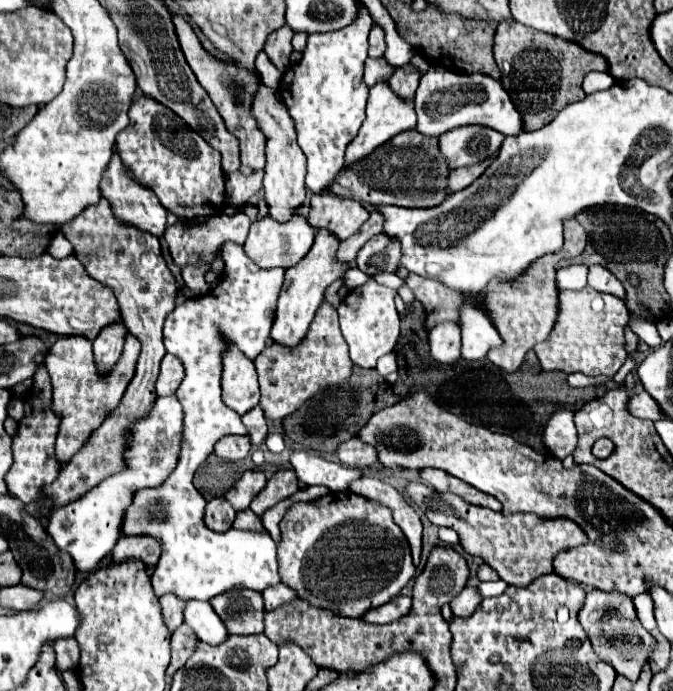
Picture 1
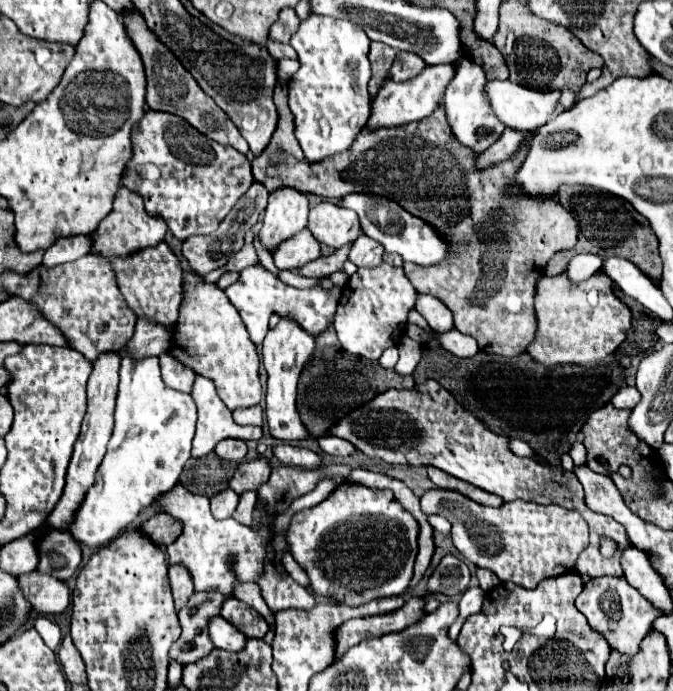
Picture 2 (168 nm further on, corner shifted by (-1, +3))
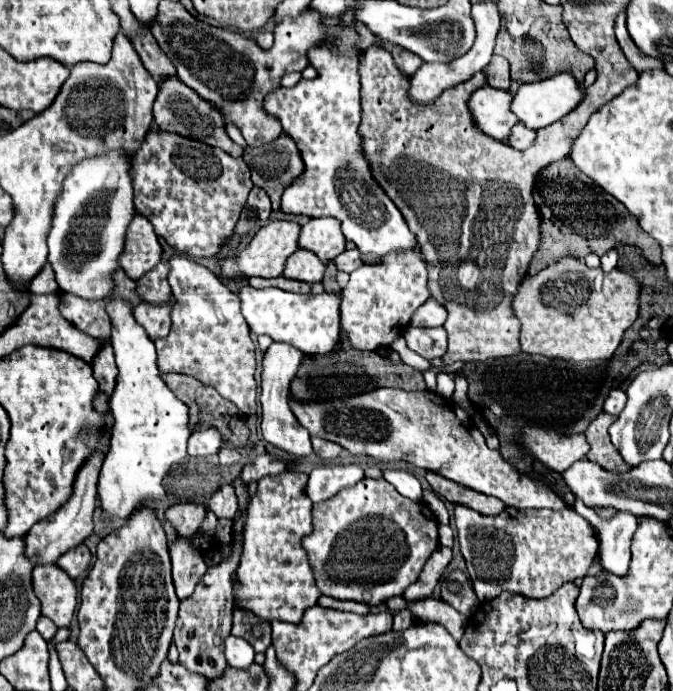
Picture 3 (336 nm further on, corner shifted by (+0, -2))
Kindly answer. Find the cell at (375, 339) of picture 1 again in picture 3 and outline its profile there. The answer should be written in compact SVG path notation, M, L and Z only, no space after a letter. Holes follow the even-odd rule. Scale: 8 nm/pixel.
M408 249L408 251L392 251L386 253L380 261L380 265L362 265L356 271L350 273L350 281L342 291L342 303L340 303L340 317L342 317L342 331L352 341L352 347L360 351L376 351L378 347L388 347L398 335L404 333L404 329L410 323L412 313L430 297L428 291L428 269L426 259L420 253L420 249Z

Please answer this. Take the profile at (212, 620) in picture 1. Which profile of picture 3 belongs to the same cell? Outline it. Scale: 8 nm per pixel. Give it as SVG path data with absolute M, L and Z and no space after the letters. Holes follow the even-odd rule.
M230 635L226 639L224 647L226 647L226 661L228 661L230 667L246 669L246 667L250 667L254 663L254 649L244 639Z

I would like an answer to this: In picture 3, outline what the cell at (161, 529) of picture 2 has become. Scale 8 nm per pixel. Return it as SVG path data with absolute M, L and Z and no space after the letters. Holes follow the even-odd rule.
M180 503L180 505L172 505L166 511L166 517L168 517L168 521L172 523L172 527L176 529L176 533L180 537L190 537L200 529L206 511L208 511L206 505Z

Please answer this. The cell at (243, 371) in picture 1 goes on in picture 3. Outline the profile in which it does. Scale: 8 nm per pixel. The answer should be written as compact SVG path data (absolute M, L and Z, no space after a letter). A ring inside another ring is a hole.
M184 255L168 259L168 281L178 299L172 313L172 329L168 337L156 339L158 369L162 373L192 375L204 385L214 387L222 397L230 399L246 415L256 413L256 359L248 323L240 313L240 299L220 279L200 263Z

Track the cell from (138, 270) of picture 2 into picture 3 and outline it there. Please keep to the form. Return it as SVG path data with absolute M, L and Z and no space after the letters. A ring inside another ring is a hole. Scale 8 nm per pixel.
M160 261L150 271L150 275L144 275L144 279L140 279L138 295L150 303L164 303L164 299L172 295L172 289L168 287L168 261Z

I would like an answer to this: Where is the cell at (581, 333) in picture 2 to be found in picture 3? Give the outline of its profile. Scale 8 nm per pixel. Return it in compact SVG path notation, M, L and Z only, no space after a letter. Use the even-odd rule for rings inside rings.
M566 255L520 283L512 311L522 323L520 345L524 353L574 362L612 359L624 331L638 319L640 283L632 275L614 269L596 291L596 275L598 269L586 267L584 259Z

